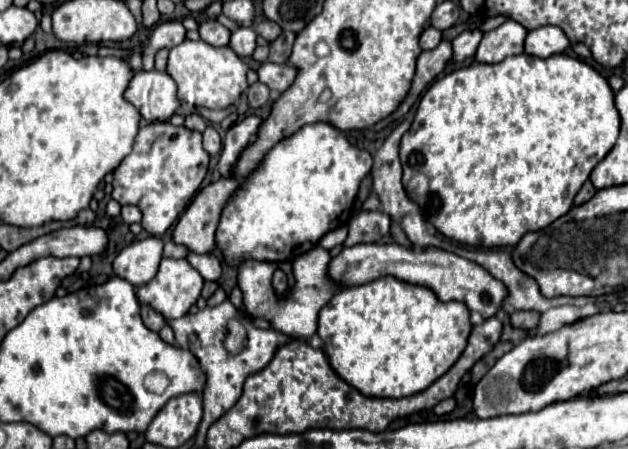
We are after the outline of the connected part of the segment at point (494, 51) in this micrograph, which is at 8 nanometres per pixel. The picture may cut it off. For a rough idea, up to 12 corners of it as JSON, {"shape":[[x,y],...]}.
{"shape":[[507,19],[483,35],[473,59],[501,63],[523,53],[521,23]]}

